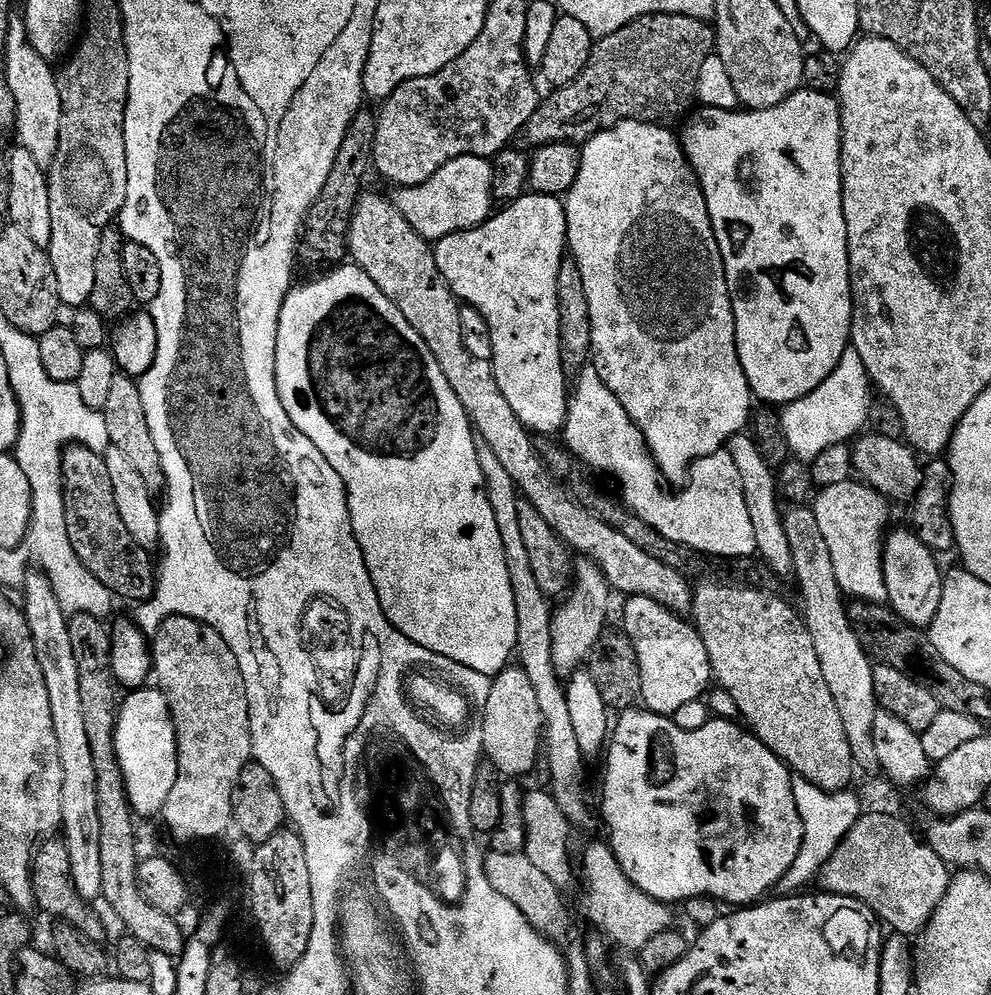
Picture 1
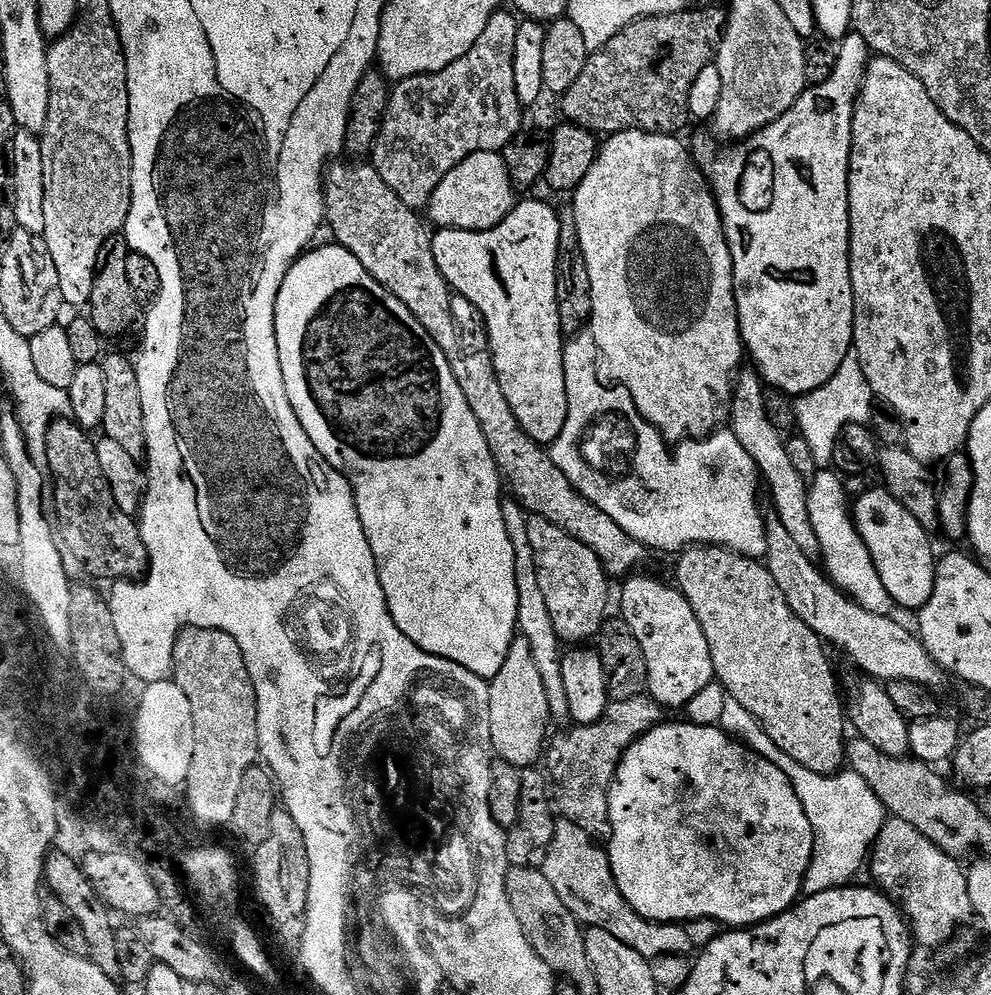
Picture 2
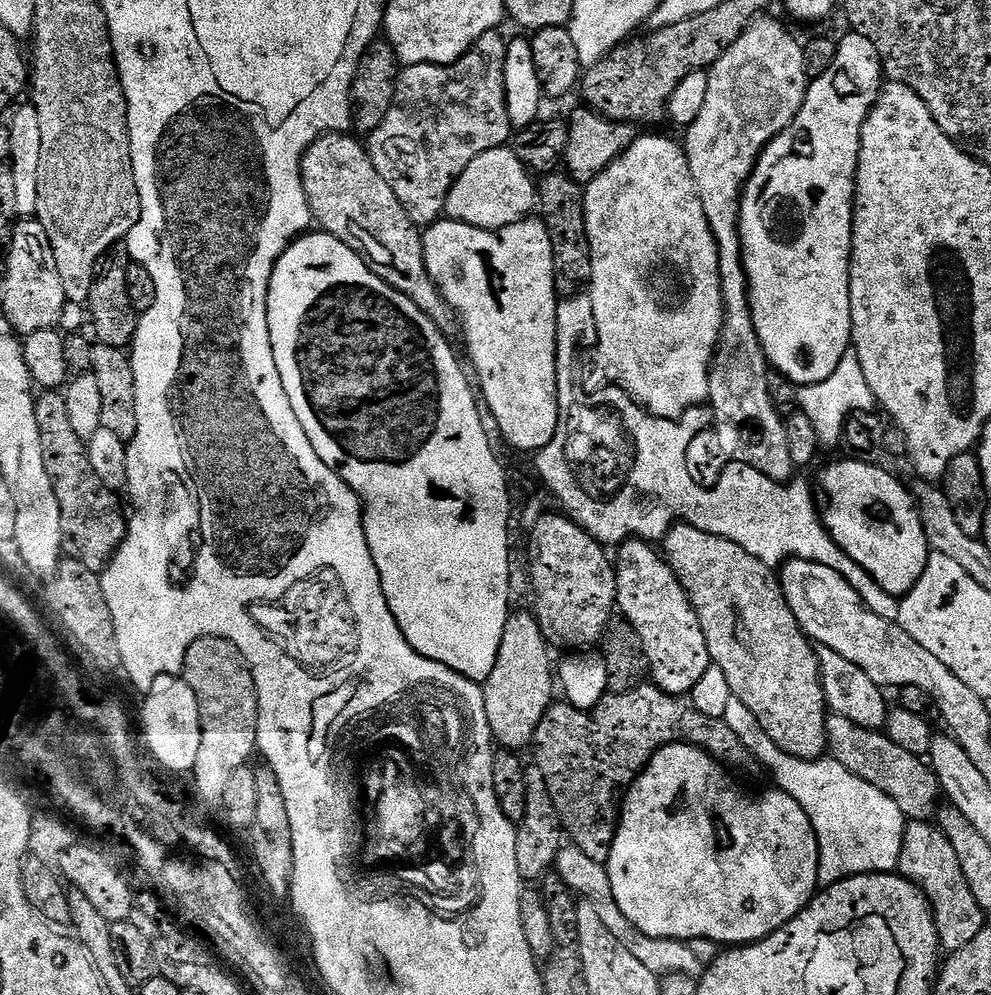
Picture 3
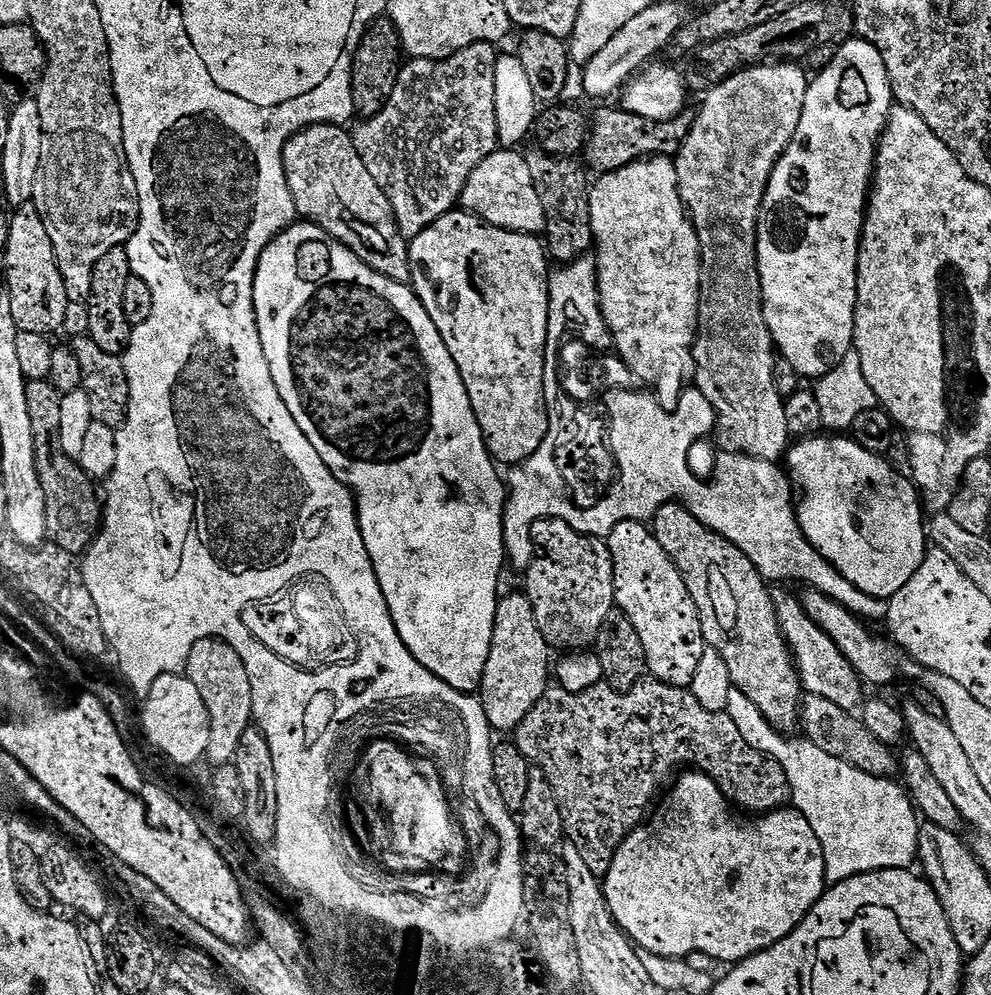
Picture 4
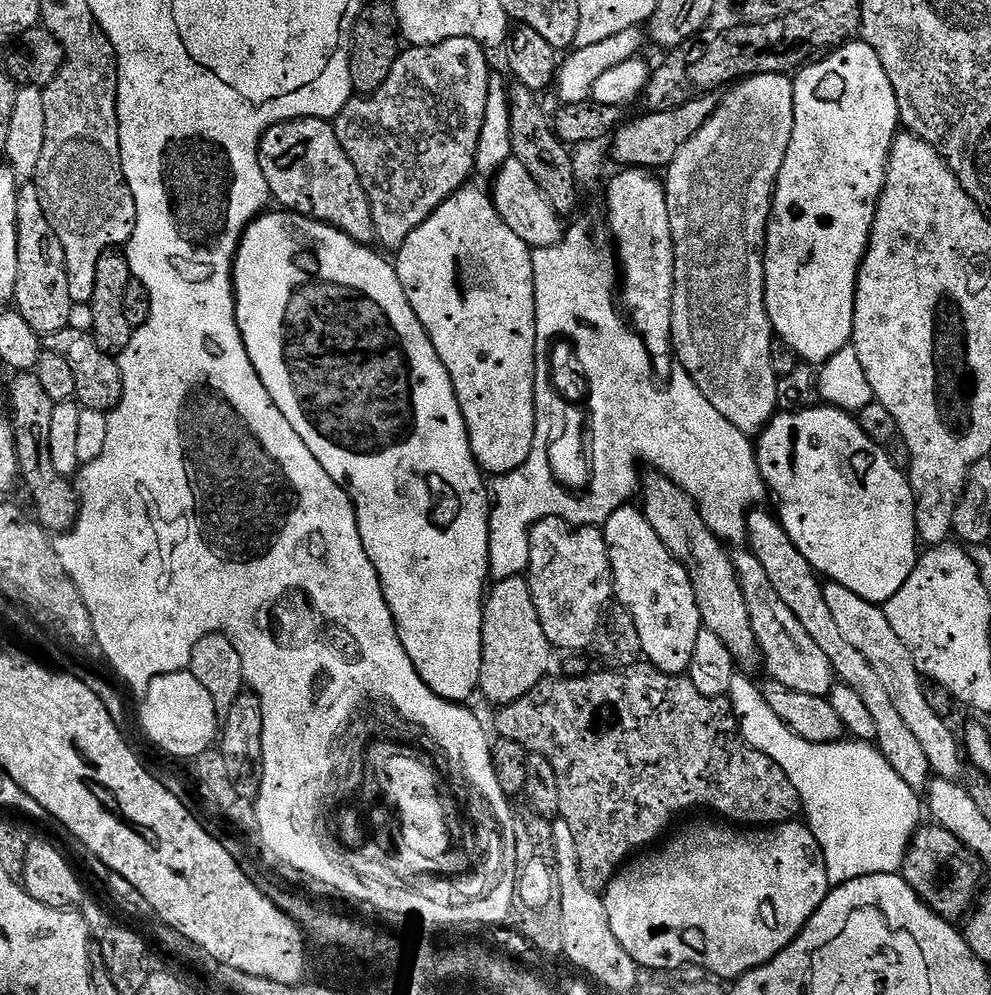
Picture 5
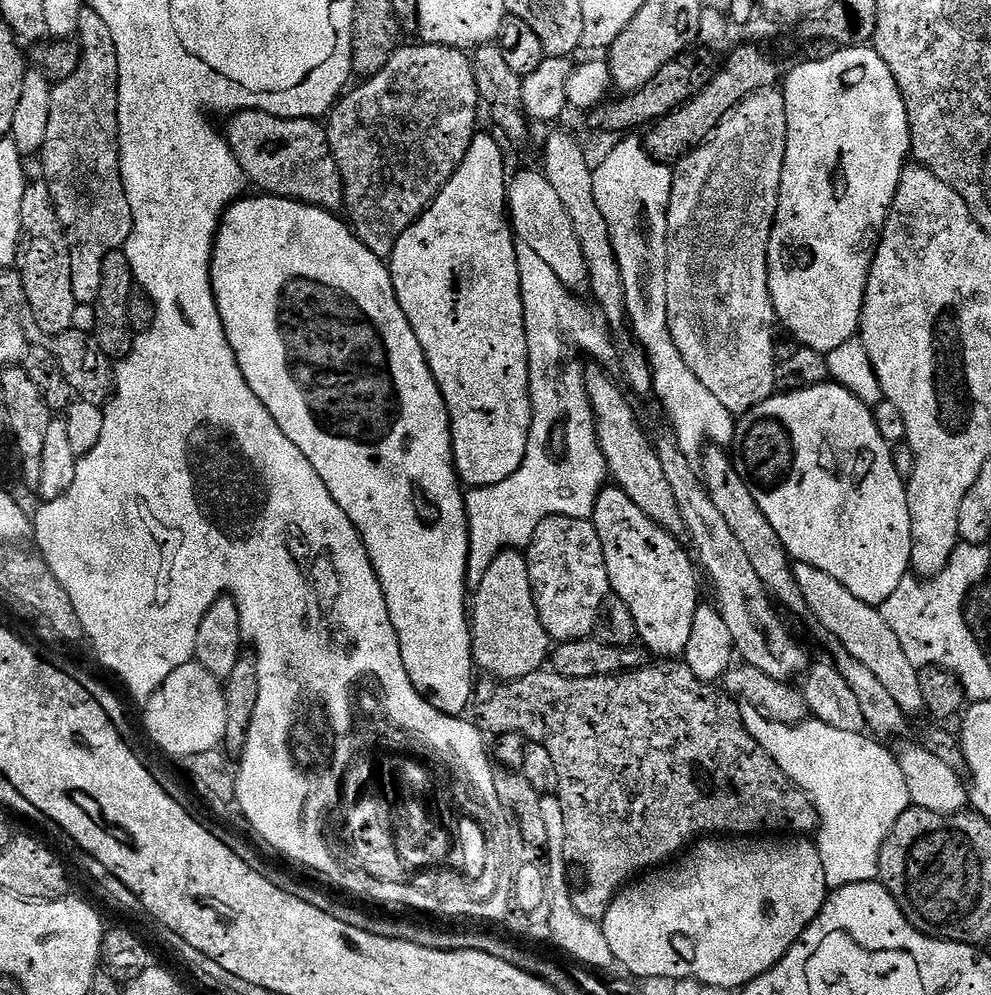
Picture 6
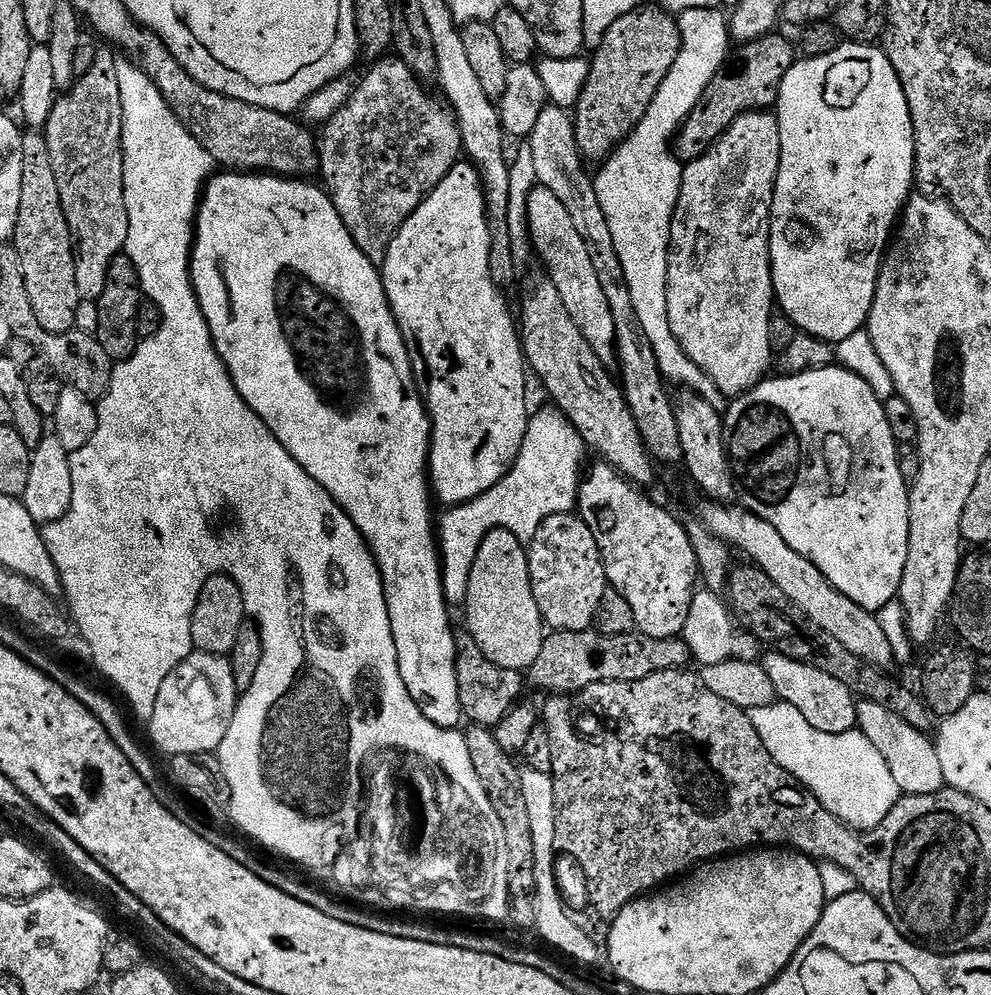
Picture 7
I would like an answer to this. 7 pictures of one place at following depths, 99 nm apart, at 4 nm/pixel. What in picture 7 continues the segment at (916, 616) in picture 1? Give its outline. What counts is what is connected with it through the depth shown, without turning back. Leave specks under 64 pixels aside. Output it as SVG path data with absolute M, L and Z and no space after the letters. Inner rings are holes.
M829 366L810 369L797 376L777 375L775 378L765 378L744 395L735 397L727 408L723 413L724 445L728 451L728 461L732 463L732 477L736 479L739 503L758 518L770 522L770 526L774 526L774 530L782 534L786 546L790 546L790 550L798 550L802 558L814 562L814 566L818 566L824 577L839 592L846 594L850 602L858 602L858 606L876 614L888 603L895 601L900 595L902 574L906 570L906 554L910 550L910 485L902 480L896 453L897 442L890 430L890 422L886 422L884 401L872 393L870 386L866 386L866 382L858 378L858 374L839 366Z

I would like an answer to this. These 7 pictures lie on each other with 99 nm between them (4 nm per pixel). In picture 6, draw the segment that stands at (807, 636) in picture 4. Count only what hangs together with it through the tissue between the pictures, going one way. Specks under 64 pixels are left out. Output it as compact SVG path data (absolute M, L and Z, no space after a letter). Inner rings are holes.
M674 434L667 435L655 437L656 453L662 462L666 482L670 482L670 490L674 490L674 502L678 502L680 507L687 539L692 539L691 547L699 571L708 575L716 591L715 603L722 614L722 622L726 622L730 630L735 655L743 663L753 664L762 670L762 674L770 674L770 678L788 682L793 679L791 676L803 677L810 667L807 650L788 633L787 626L780 621L781 613L774 607L762 578L754 574L754 566L750 566L750 557L746 550L742 550L742 542L734 538L730 526L726 526L726 518L722 518L722 514L718 514L718 506L710 502L703 479L697 469L695 472L688 465L691 464L690 458L681 450L678 438Z

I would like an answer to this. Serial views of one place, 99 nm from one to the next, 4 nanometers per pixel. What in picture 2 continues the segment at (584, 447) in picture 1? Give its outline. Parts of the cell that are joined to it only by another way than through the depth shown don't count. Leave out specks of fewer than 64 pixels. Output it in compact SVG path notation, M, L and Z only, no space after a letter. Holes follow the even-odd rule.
M580 334L567 341L564 350L564 373L566 374L566 394L568 395L568 417L566 426L562 426L562 434L550 445L552 461L566 474L566 478L575 488L583 489L586 477L582 470L582 461L577 456L571 455L572 444L580 437L584 424L596 416L596 412L608 412L608 408L616 408L616 412L624 412L628 420L636 428L640 436L640 456L636 459L636 478L628 480L628 484L620 484L620 488L608 488L608 492L596 492L588 486L583 489L587 500L594 502L630 538L642 542L645 548L660 552L679 553L689 546L723 546L739 552L741 556L764 558L767 554L767 526L766 516L760 513L760 492L762 496L762 477L756 469L754 458L742 450L742 442L730 430L717 430L710 436L698 440L686 440L675 445L671 452L669 441L664 435L640 416L640 411L634 406L634 398L625 388L621 392L604 392L596 384L594 375L594 354L596 344L591 335Z

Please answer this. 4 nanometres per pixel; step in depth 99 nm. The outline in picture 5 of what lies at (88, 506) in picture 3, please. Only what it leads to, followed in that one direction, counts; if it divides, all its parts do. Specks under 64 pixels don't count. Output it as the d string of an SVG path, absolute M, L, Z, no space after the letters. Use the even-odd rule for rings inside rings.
M33 371L20 372L14 377L16 378L10 386L10 404L13 412L16 413L12 423L16 435L17 454L20 466L19 475L23 483L25 484L26 482L34 496L37 523L43 525L45 531L50 534L67 534L72 531L73 526L75 526L77 522L77 514L80 512L80 505L75 485L67 477L58 474L54 467L54 462L51 461L50 431L53 418L53 406L56 402L50 398L50 394L46 393L46 389L43 387L42 382L39 381Z

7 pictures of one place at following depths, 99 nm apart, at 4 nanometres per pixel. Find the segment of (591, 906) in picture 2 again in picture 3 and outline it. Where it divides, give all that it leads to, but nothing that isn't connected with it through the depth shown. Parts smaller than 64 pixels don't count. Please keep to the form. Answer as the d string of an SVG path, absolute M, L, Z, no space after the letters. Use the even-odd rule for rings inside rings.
M564 846L557 854L554 872L564 881L565 889L569 893L577 892L581 901L598 910L598 918L602 918L606 930L610 930L610 934L614 934L614 938L618 938L618 942L622 942L622 946L626 946L626 950L630 950L630 954L634 954L634 958L638 958L638 962L642 962L642 966L646 966L646 970L653 972L657 978L670 974L686 974L697 978L704 975L706 966L693 953L687 942L670 938L650 938L650 934L642 934L642 930L634 927L630 918L626 918L626 914L618 910L618 902L614 902L614 890L610 886L605 865L594 862L594 858L582 854L582 850L575 846Z

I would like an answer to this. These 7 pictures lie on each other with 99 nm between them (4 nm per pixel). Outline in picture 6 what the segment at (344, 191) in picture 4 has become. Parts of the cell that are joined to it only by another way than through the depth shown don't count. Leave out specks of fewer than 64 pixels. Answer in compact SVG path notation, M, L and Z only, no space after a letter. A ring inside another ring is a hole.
M247 108L245 112L237 112L231 117L226 128L226 144L230 147L230 155L242 166L245 177L257 184L261 193L269 196L286 196L289 200L301 200L313 208L325 208L328 212L336 212L344 202L344 183L338 170L338 162L330 150L328 134L323 123L312 118L289 118L275 116L258 110Z

